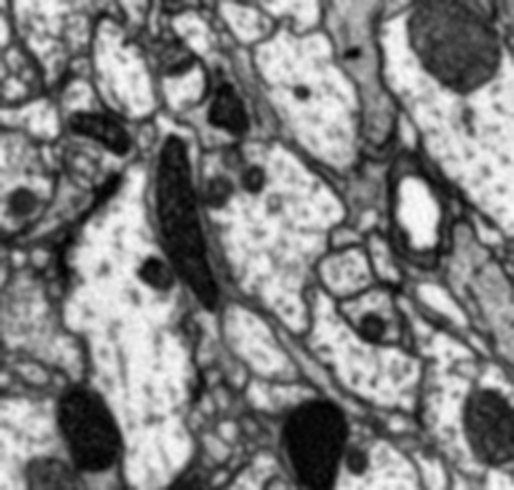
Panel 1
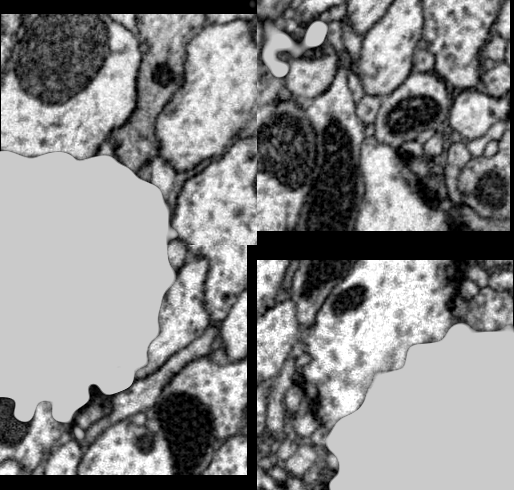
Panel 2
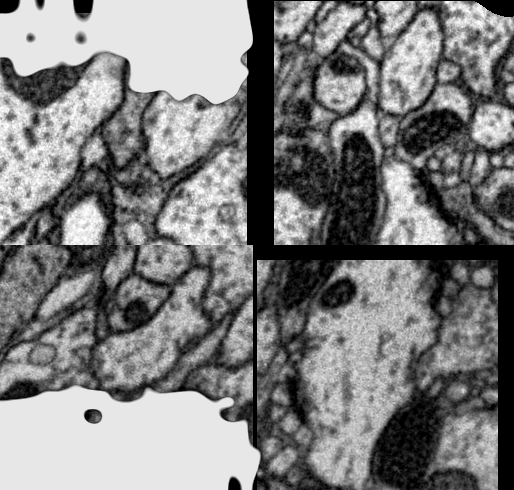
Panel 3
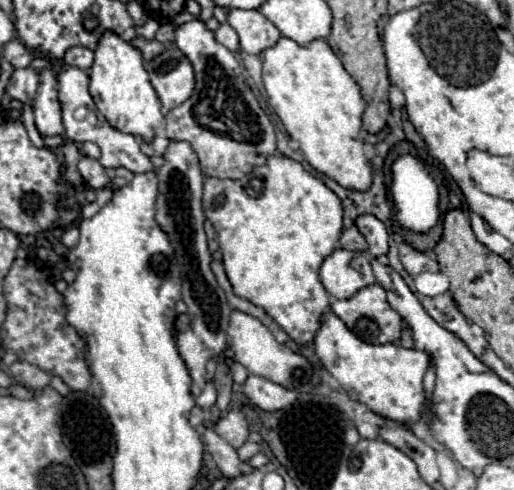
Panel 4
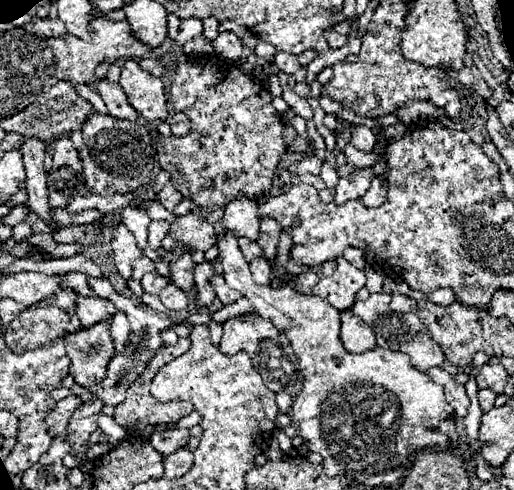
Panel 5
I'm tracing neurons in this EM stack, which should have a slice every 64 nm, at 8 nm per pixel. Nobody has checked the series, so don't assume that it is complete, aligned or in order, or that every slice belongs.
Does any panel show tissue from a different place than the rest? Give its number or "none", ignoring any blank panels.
5

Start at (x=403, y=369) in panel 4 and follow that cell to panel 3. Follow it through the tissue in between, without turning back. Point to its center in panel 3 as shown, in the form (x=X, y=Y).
(x=124, y=362)

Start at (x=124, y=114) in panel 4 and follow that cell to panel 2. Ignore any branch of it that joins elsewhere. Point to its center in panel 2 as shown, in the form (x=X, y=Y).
(x=384, y=61)

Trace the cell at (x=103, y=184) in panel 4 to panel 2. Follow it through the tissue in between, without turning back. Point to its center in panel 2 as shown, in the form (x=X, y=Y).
(x=432, y=147)

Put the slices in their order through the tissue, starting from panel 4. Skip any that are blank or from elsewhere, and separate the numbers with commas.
4, 1, 3, 2

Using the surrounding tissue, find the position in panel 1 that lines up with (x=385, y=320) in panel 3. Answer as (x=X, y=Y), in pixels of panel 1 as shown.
(x=111, y=306)

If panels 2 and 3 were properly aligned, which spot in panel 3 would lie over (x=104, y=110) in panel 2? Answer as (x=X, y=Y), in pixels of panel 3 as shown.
(x=92, y=108)

